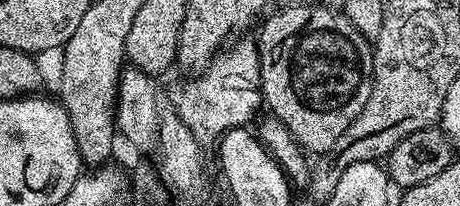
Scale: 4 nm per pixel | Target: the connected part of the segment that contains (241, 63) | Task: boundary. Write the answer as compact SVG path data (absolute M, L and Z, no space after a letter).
M253 39L236 41L222 48L205 70L171 93L173 110L183 119L191 135L205 147L220 141L222 133L248 126L249 120L263 109L261 56L257 42Z

